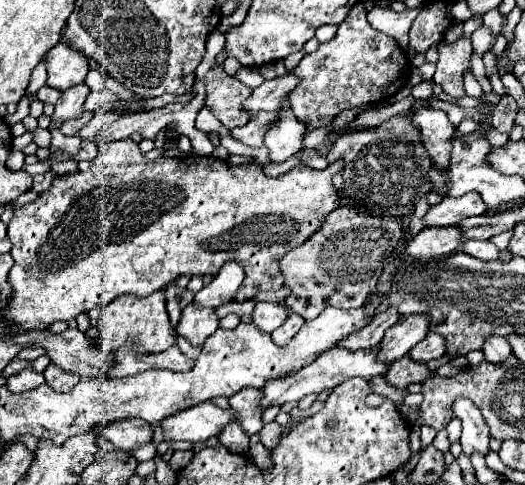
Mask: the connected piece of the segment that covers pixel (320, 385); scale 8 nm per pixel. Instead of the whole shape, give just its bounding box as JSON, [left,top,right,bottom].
[259,347,387,409]

